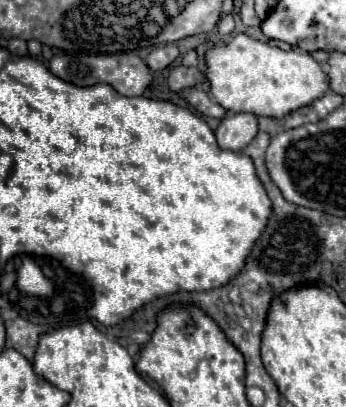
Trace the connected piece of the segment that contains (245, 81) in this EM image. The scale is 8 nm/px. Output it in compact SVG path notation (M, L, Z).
M238 34L226 46L206 52L206 76L214 100L230 112L252 112L256 116L286 118L330 92L328 76L322 66L306 52L282 50Z

